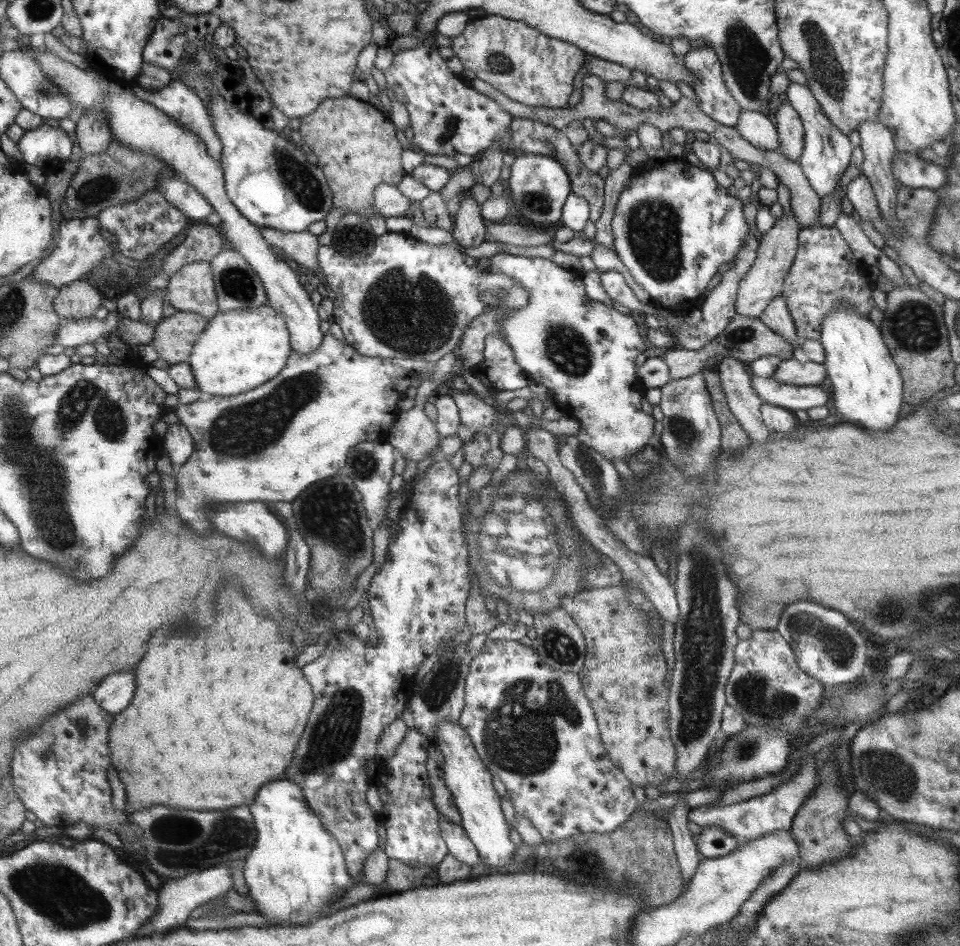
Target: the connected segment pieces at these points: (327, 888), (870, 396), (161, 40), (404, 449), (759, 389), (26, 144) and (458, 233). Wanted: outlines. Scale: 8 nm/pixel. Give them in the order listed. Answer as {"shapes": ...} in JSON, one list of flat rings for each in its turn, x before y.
{"shapes":[[[286,778,274,784,266,784,266,788,258,792,256,803,250,810,255,820,257,842,245,858,243,872,250,898,258,907,256,912,276,920,276,925,282,926,304,924,318,918,318,914,324,912,324,906,340,900,352,885,352,874,348,871,344,849,339,841,325,828,321,817,305,800,301,787]],[[838,305,829,315,825,316,820,341,825,350,826,380,833,387,834,406,838,413,844,416,844,420,856,424,856,426,870,426,868,430,884,432,900,418,900,404,904,399,904,382,900,366,893,359,888,345,885,343,884,334,870,322,868,315,857,313,854,307]],[[175,6,164,9,161,12,161,18,157,20,158,32,154,32,154,40,150,40,145,46,145,65,154,65,171,74,175,68,178,68,187,45,191,42,203,43,203,40,208,35,212,35,220,23,222,22,216,11,210,14,186,14]],[[420,373,420,375,422,375,423,377,424,385,420,388,420,391,418,392,417,397,415,398,414,407,412,407,412,409,409,409,408,411,402,411,401,413,399,413,398,420,395,420,395,423,393,424,393,427,390,429,387,438,387,441,396,449,396,453,400,453,404,458,416,462,422,460,422,458,426,458,428,454,432,454,432,450,434,450,435,448,439,448,440,450,440,447,437,447,437,444,441,439,441,437,439,436,439,432,435,427,435,423,432,422,428,418,428,416,426,416,425,413,424,402,434,387,431,384,427,383,428,378,423,373]],[[752,374,753,387,756,394,764,403,778,405,790,411,810,410,819,406,826,406,830,394,826,386,794,386,780,384,773,378,762,378]],[[46,123,34,131,27,131,18,144,24,156,24,162,39,166,47,173,60,170,64,166,64,163,68,162,68,158,72,156,72,152,74,152,74,140,72,140,72,136,64,128,54,128,54,126]],[[471,189,460,193,464,195,464,198,459,202,453,225,450,228,453,241,462,247,480,246,486,240,487,226,485,218,481,215,479,202,472,198,474,191]]]}

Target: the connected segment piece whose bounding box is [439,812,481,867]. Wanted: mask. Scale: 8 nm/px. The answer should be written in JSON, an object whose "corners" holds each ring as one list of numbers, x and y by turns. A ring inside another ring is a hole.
{"corners":[[440,812,439,815,442,837,449,847,449,853,460,862,464,862,464,864,468,864,471,867,481,862,477,848,469,839,463,826,450,822]]}

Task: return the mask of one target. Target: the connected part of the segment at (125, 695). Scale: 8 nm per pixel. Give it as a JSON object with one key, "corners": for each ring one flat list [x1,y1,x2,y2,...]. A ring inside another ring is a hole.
{"corners":[[114,674,96,689,97,701,113,715,122,714,134,700,134,674]]}

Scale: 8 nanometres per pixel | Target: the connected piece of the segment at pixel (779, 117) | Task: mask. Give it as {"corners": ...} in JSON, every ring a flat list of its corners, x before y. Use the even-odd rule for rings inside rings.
{"corners":[[788,101,778,106,775,115,780,139,778,151,788,160,798,161,804,148,804,128,800,116]]}

